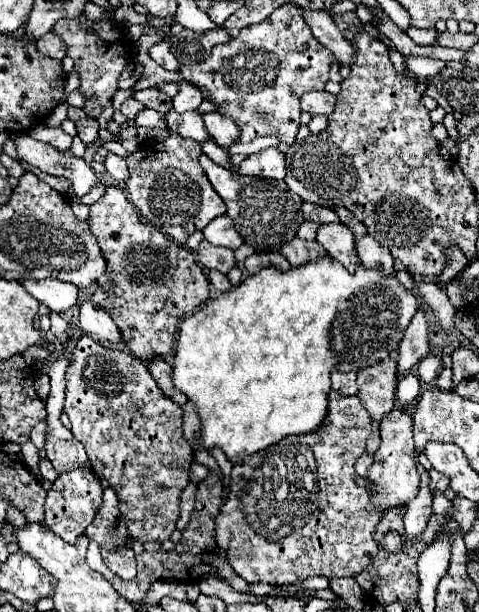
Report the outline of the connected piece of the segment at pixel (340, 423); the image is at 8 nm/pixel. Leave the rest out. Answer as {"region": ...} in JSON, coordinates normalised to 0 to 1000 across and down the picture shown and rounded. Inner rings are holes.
{"region":[[[689,637],[685,644],[685,676],[676,683],[676,693],[668,693],[660,703],[651,703],[647,709],[610,709],[593,719],[585,719],[576,729],[559,729],[559,735],[543,735],[543,742],[526,742],[526,748],[518,748],[518,755],[509,755],[509,761],[489,761],[484,765],[484,784],[480,784],[480,810],[468,820],[468,827],[459,830],[459,840],[451,843],[451,889],[472,895],[480,905],[480,925],[514,948],[514,951],[555,951],[555,954],[614,954],[626,951],[643,941],[681,941],[681,944],[710,944],[710,941],[739,941],[752,931],[760,931],[760,925],[768,925],[768,918],[777,918],[777,912],[789,902],[789,892],[777,879],[785,856],[797,846],[797,837],[768,837],[772,827],[772,807],[768,801],[743,794],[739,778],[739,758],[747,752],[747,745],[764,735],[764,716],[777,703],[777,686],[768,670],[760,667],[760,660],[752,657],[747,647],[718,647],[710,641]]]}

